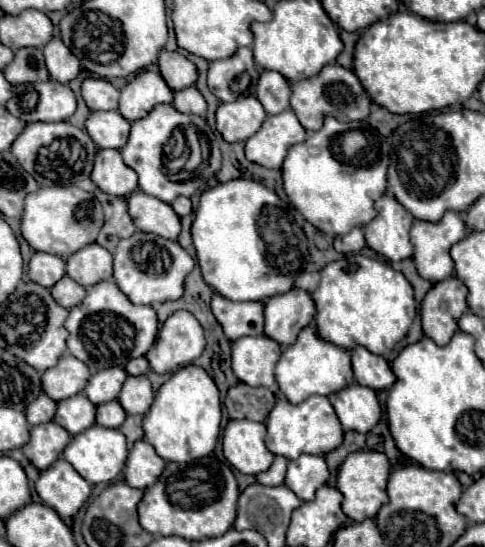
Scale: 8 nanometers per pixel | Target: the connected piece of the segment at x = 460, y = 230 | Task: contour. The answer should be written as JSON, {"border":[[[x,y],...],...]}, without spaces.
{"border":[[[445,212],[443,218],[439,222],[425,222],[425,220],[415,220],[413,228],[411,228],[411,242],[415,246],[413,252],[413,260],[417,266],[419,276],[423,276],[429,282],[441,282],[449,276],[453,276],[453,258],[449,256],[449,248],[451,244],[455,244],[457,240],[463,240],[467,234],[465,222],[457,212]]]}

